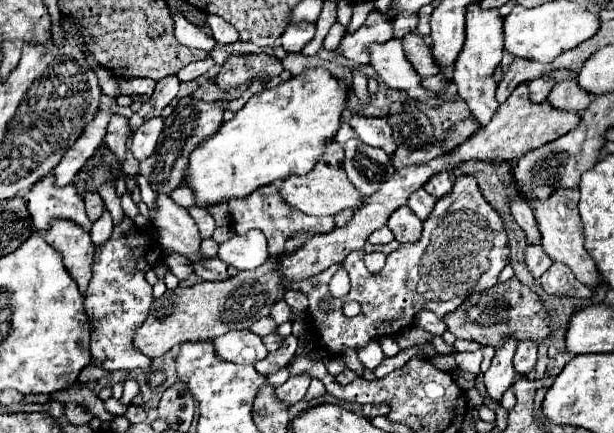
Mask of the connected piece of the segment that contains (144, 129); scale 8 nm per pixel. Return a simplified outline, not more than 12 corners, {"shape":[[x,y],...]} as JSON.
{"shape":[[154,117],[136,129],[130,145],[138,161],[156,149],[162,119]]}

